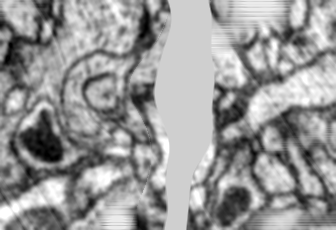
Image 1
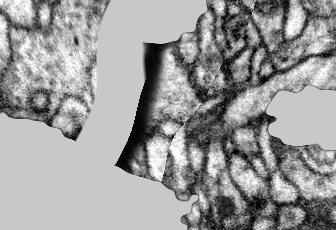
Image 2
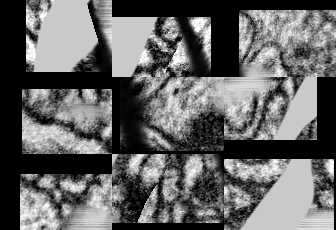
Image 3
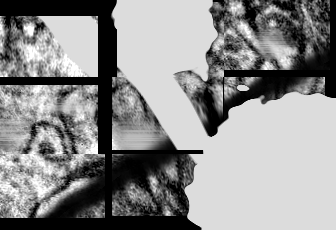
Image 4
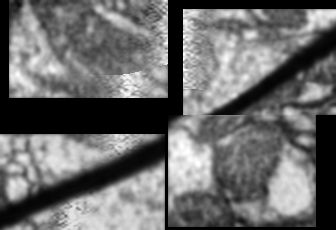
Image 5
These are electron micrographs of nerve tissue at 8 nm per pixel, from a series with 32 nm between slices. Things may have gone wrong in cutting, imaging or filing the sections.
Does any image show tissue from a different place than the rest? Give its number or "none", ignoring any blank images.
5

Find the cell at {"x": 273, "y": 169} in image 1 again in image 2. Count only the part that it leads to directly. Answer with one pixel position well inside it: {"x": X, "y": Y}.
{"x": 253, "y": 187}

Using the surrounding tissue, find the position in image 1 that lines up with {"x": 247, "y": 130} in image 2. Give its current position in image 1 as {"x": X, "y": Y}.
{"x": 274, "y": 125}

